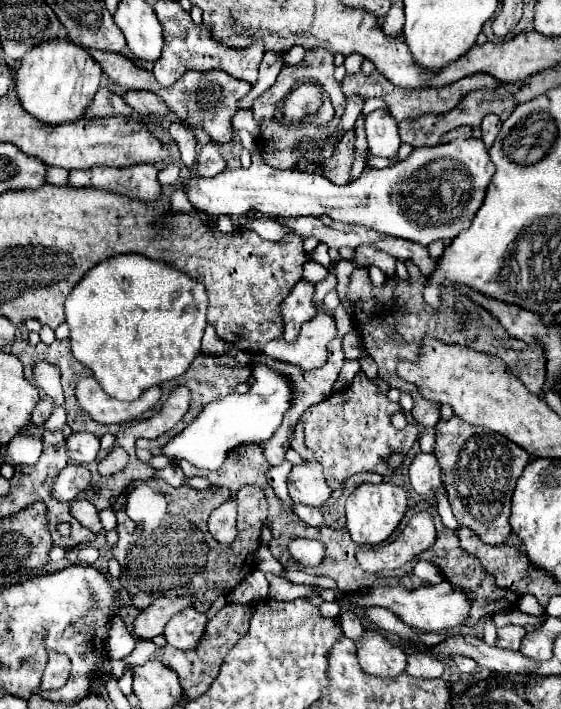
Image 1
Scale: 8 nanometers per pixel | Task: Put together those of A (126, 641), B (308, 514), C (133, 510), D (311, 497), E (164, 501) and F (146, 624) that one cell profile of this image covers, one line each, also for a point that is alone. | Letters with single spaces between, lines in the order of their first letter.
A
B
C E
D
F

